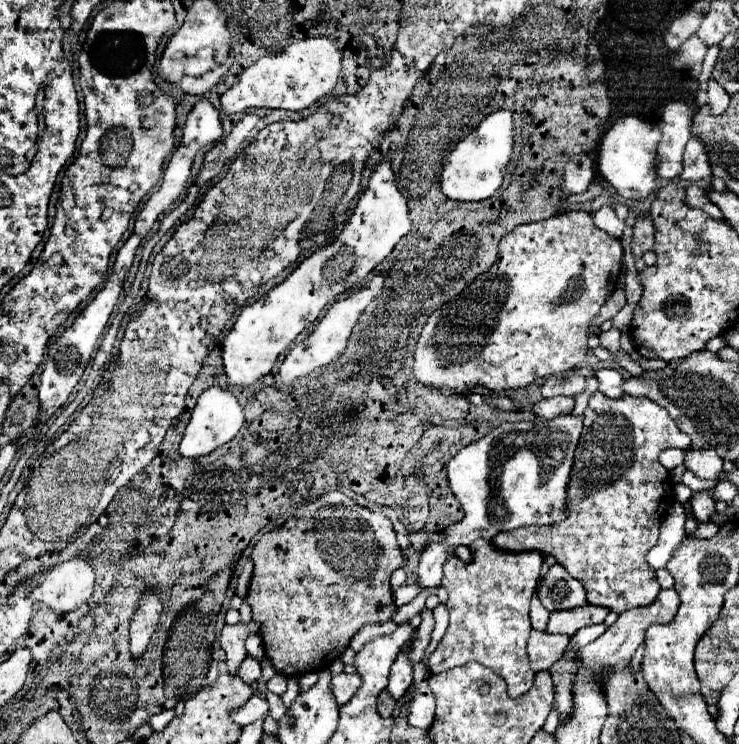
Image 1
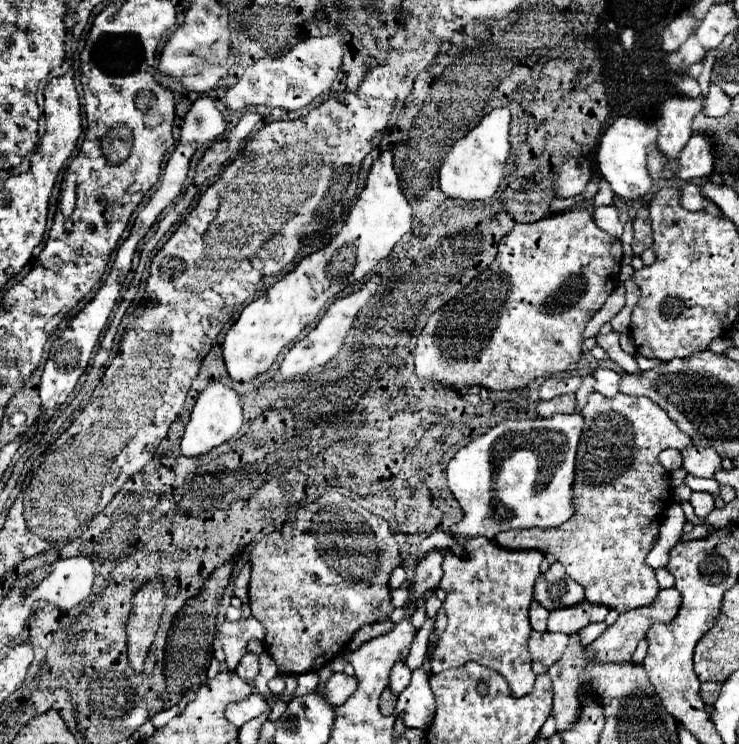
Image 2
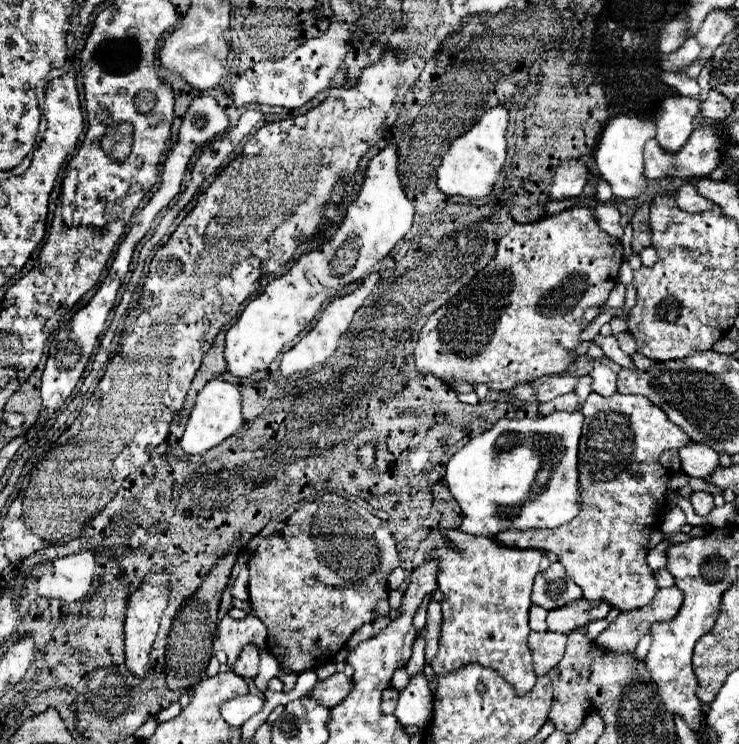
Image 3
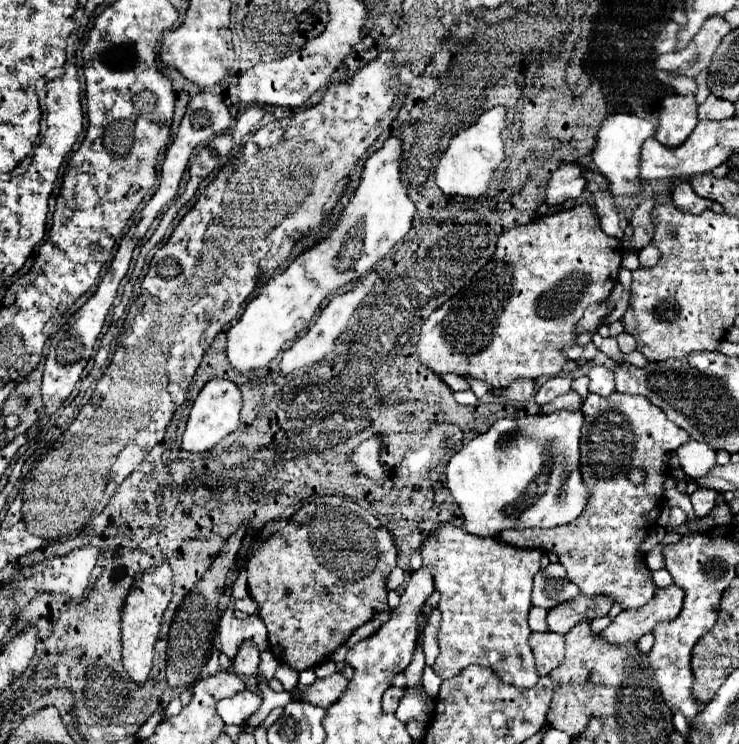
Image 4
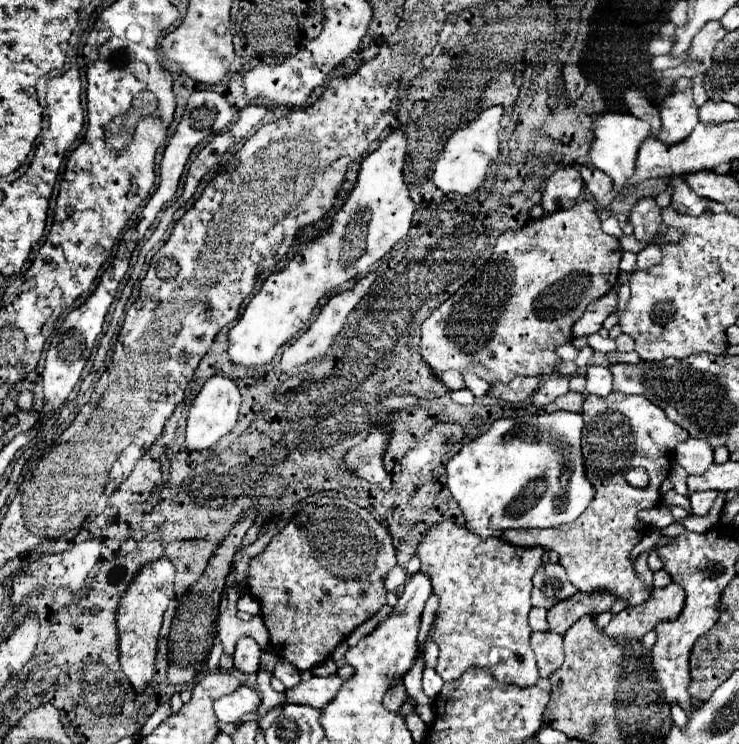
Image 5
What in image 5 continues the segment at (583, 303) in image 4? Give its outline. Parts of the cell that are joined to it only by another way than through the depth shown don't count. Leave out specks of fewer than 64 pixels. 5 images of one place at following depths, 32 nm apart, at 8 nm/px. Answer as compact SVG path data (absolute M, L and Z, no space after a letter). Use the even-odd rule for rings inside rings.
M590 202L546 214L518 230L500 234L492 258L422 324L422 360L436 374L444 370L468 370L488 384L508 384L516 376L556 374L556 368L562 364L556 348L572 342L572 326L580 320L586 306L614 288L620 274L620 258L622 248L618 238L602 232L598 210Z

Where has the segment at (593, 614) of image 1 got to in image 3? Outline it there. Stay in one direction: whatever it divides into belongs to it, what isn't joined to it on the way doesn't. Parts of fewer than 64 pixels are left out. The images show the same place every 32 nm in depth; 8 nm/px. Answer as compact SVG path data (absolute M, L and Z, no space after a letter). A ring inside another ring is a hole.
M576 600L576 604L568 604L564 608L556 608L548 612L548 630L568 634L578 628L584 628L588 622L604 620L610 612L608 604L592 604L590 600Z

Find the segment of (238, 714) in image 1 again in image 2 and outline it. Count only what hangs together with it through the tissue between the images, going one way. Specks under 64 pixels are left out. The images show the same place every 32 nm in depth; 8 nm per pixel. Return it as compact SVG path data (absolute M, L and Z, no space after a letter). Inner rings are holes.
M252 694L248 700L236 702L232 706L228 706L228 720L232 720L232 724L236 724L238 728L244 726L248 720L258 718L260 714L264 714L268 710L268 702L264 700L264 696L260 694Z

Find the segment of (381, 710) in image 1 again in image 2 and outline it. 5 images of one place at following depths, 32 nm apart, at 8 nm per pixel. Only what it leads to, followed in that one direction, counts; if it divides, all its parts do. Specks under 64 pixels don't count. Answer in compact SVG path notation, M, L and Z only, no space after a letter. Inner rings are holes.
M384 690L380 696L380 712L384 716L390 716L394 712L394 706L396 706L396 696L392 696L392 692Z

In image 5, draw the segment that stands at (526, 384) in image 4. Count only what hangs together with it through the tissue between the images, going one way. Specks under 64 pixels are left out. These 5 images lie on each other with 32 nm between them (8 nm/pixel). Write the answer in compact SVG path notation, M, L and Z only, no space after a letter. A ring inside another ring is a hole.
M516 378L510 384L494 384L490 386L488 394L494 398L502 398L508 402L522 402L528 400L540 384L540 378Z

